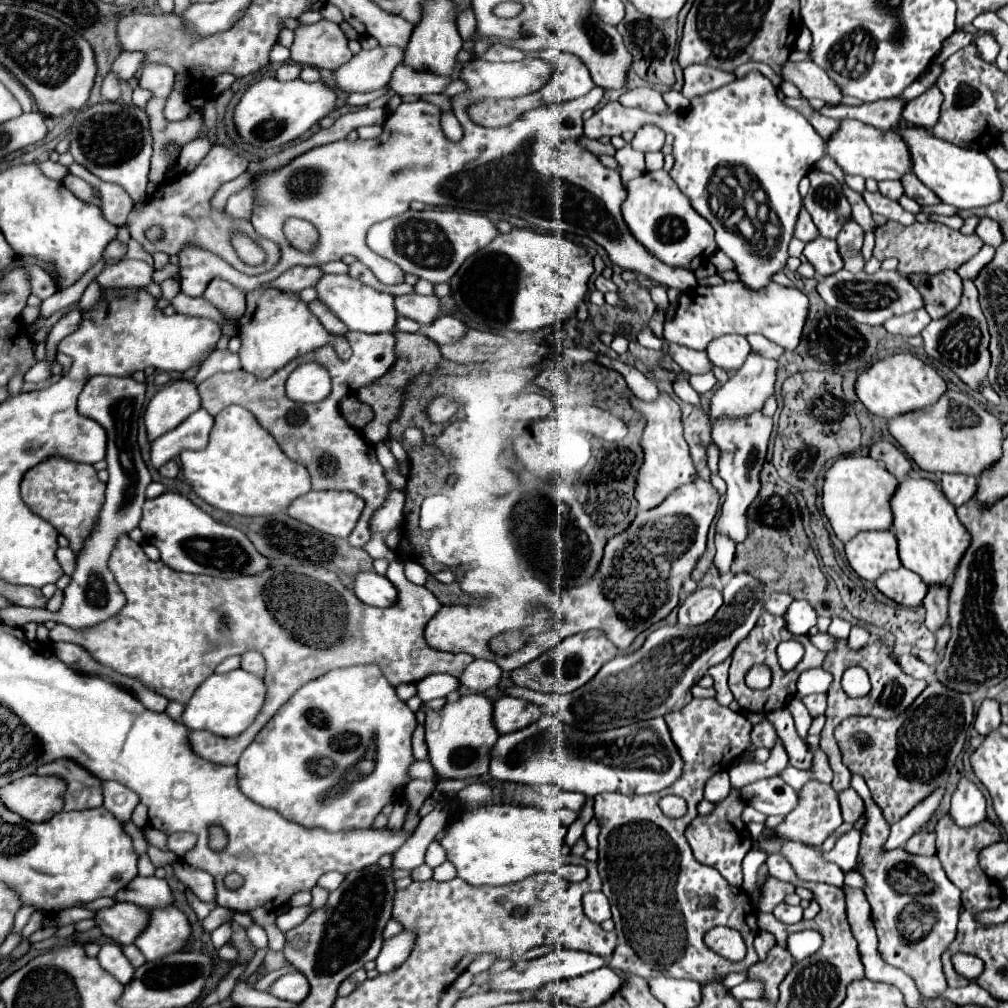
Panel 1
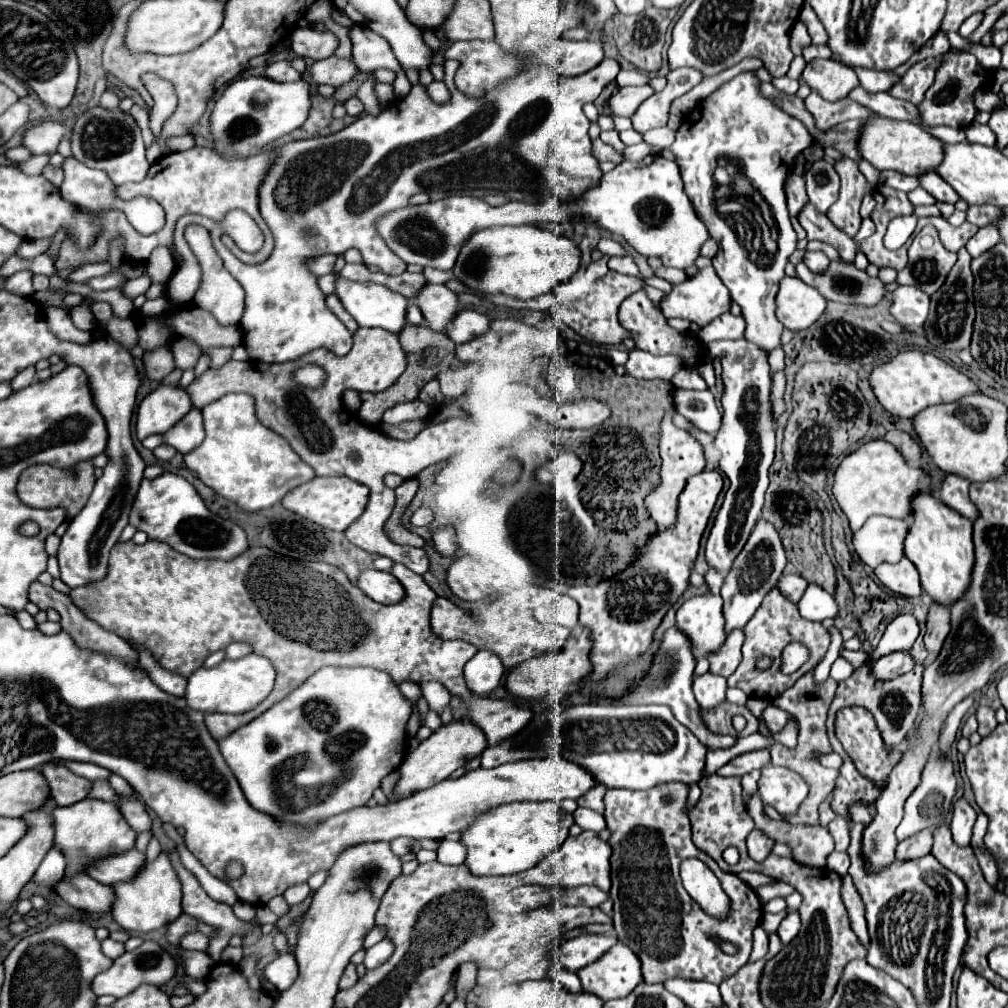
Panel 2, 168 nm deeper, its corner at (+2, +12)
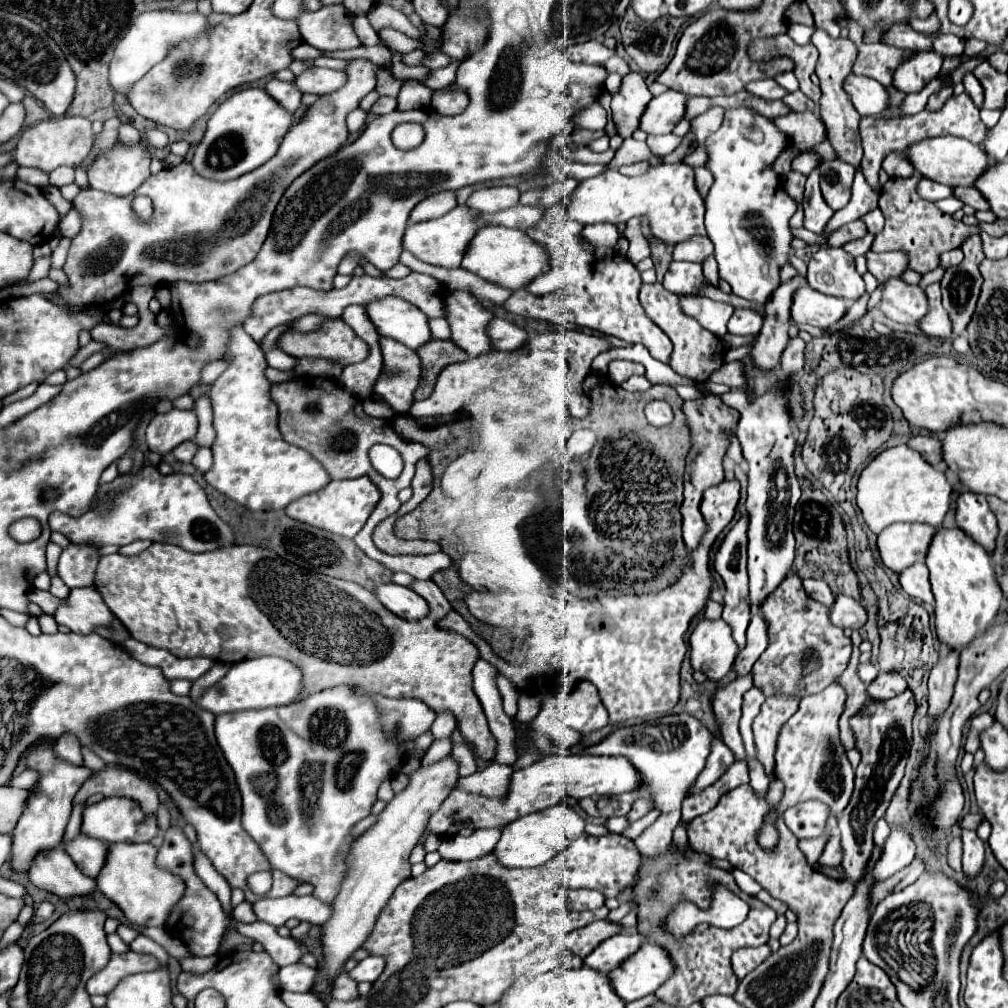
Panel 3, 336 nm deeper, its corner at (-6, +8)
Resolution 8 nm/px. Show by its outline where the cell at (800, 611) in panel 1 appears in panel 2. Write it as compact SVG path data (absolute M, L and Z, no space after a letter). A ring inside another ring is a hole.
M810 584L798 602L798 612L806 620L824 620L824 618L834 618L838 606L832 594Z

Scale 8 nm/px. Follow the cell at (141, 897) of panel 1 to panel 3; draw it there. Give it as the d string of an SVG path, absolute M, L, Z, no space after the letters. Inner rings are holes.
M78 834L70 842L62 842L64 850L76 862L76 866L90 878L96 878L102 862L106 860L106 844L102 840L90 838L86 834Z

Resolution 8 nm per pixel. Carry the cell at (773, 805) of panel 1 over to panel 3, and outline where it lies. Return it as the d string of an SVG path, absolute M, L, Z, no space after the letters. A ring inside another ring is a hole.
M808 800L808 802L796 804L794 808L788 808L784 812L786 826L798 840L824 836L828 816L830 816L830 808L818 800Z

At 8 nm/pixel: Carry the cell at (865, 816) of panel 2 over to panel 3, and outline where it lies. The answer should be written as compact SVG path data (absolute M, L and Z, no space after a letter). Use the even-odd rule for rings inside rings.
M884 818L876 824L876 830L874 830L874 842L876 842L876 846L878 848L882 848L882 844L886 842L886 838L888 838L888 834L890 834L890 828L888 828L888 824L884 822Z

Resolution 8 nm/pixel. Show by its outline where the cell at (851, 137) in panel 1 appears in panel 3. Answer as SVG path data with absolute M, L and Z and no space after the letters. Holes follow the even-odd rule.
M930 138L930 140L922 140L914 146L910 146L908 150L908 156L914 164L914 168L918 172L922 172L922 176L930 178L930 180L936 180L940 184L946 184L946 186L974 186L974 182L988 170L996 164L996 160L992 160L988 156L988 152L978 146L978 144L972 144L964 138Z

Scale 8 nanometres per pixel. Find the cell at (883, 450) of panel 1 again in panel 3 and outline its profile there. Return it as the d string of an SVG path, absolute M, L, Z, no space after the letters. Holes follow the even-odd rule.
M916 436L908 442L908 446L916 452L920 452L924 456L926 462L930 464L938 464L942 462L942 442L938 438L930 438L930 436Z

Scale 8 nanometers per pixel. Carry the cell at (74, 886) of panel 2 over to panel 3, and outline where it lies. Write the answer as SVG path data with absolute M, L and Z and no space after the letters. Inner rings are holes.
M62 846L38 852L32 860L28 878L34 886L60 898L90 894L96 888L96 880L84 876L70 860L70 856L66 856L66 850Z

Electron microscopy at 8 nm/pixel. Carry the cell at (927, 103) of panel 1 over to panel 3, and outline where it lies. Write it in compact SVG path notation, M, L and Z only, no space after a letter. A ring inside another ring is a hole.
M918 52L912 54L908 60L898 64L894 72L894 86L906 94L918 92L924 88L932 78L938 76L942 68L942 56L936 52Z

